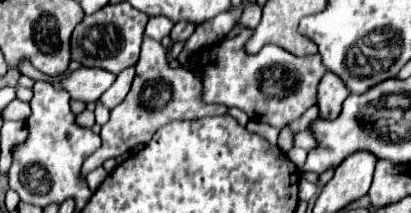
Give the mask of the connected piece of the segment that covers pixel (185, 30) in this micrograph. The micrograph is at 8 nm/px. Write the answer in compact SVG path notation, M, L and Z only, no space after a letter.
M177 22L175 28L173 28L173 32L171 32L171 40L173 40L173 42L183 42L183 40L187 40L187 38L193 34L195 28L197 28L197 26L195 26L193 22Z

